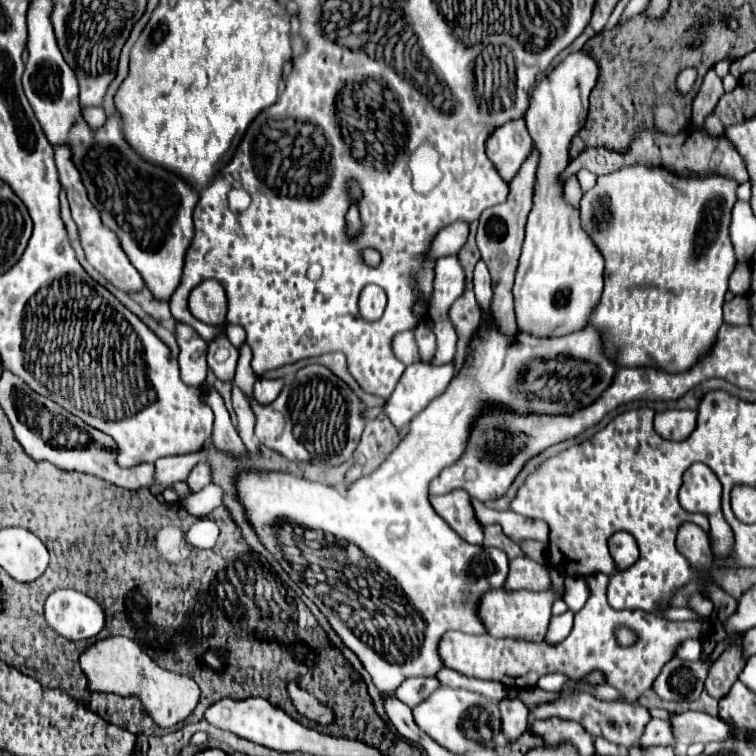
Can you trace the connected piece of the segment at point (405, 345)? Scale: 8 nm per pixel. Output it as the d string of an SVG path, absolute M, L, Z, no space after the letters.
M400 332L392 338L392 352L394 352L394 356L398 356L398 360L402 364L412 364L412 362L420 360L414 336L410 332Z

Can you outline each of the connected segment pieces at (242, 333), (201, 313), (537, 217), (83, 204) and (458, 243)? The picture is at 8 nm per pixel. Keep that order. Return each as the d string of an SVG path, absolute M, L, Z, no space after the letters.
M228 326L226 336L228 336L228 340L230 340L236 348L240 348L240 346L246 342L246 330L244 330L242 326Z
M204 280L190 292L190 312L202 322L222 324L226 318L226 292L216 280Z
M570 54L536 86L524 116L528 132L540 150L540 164L534 206L528 214L526 238L512 292L518 330L534 336L564 336L582 330L602 294L604 260L586 232L582 232L578 210L562 200L562 184L558 182L558 174L568 164L568 144L586 120L588 96L596 84L596 76L598 66L588 54Z
M56 144L54 146L54 160L56 160L56 168L58 168L58 176L60 176L60 184L68 194L68 202L70 202L70 210L72 210L72 218L78 224L80 230L80 242L86 254L86 260L108 280L112 282L116 288L124 290L124 292L140 292L144 288L144 280L138 274L138 270L130 264L128 256L124 254L124 250L120 248L120 242L116 238L116 234L112 230L108 230L102 222L100 222L100 214L98 210L92 206L92 202L86 196L86 188L82 184L80 172L72 160L72 150L68 148L68 144Z
M454 222L446 228L442 228L434 240L430 242L430 248L428 248L428 256L438 260L442 256L450 256L450 254L456 254L464 242L466 242L466 236L468 236L468 224L466 222Z

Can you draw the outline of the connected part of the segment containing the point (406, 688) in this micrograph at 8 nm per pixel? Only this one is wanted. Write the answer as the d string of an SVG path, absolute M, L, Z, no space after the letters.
M436 676L410 678L396 690L396 698L402 700L406 706L416 708L422 700L426 700L426 696L430 696L434 690L438 690L438 686L440 686L440 682Z

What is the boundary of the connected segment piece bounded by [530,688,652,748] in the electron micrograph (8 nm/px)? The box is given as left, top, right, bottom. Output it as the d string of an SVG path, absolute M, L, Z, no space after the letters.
M570 688L560 700L550 702L550 704L542 704L534 710L530 710L536 718L550 718L550 716L562 716L566 720L574 720L578 724L582 724L586 728L586 732L590 732L592 736L600 736L606 738L614 744L632 748L638 746L646 724L650 722L650 712L648 708L640 706L640 704L626 704L626 702L604 702L604 700L596 700L594 696L590 696L588 692L580 692L574 694L574 688Z

